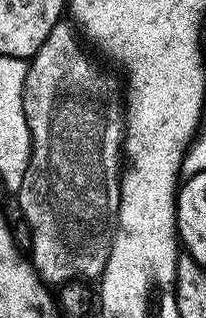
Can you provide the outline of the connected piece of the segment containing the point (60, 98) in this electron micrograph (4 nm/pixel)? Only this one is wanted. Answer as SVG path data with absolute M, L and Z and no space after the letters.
M68 25L57 26L55 32L47 36L47 44L43 44L41 51L31 60L24 104L32 136L32 160L23 184L17 190L19 206L31 232L30 259L41 281L51 288L89 280L95 282L105 274L110 247L109 232L105 230L105 208L115 210L121 203L123 110L122 107L105 106L109 82L85 55L86 47L78 31Z

